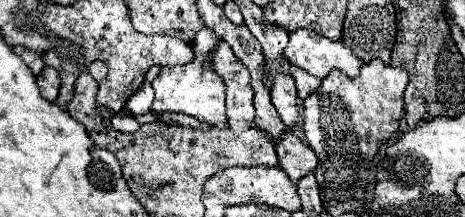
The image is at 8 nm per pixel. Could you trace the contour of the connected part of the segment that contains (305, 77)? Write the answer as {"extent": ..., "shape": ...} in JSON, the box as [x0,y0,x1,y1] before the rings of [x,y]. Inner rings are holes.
{"extent":[288,64,322,98],"shape":[[[288,64],[290,66],[290,74],[292,74],[292,78],[294,78],[294,82],[296,82],[296,90],[298,90],[298,98],[308,98],[312,92],[316,92],[318,88],[320,88],[320,84],[322,84],[322,80],[320,78],[316,78],[316,76],[312,76],[312,74],[308,74],[306,70],[302,70],[302,68],[296,68],[294,64]]]}

